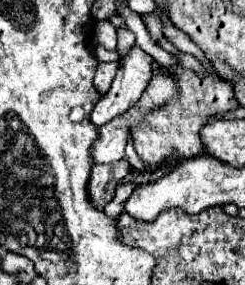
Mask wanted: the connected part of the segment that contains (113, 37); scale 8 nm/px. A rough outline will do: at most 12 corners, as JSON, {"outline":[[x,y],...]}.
{"outline":[[109,21],[95,23],[95,37],[109,51],[117,45],[117,31]]}

